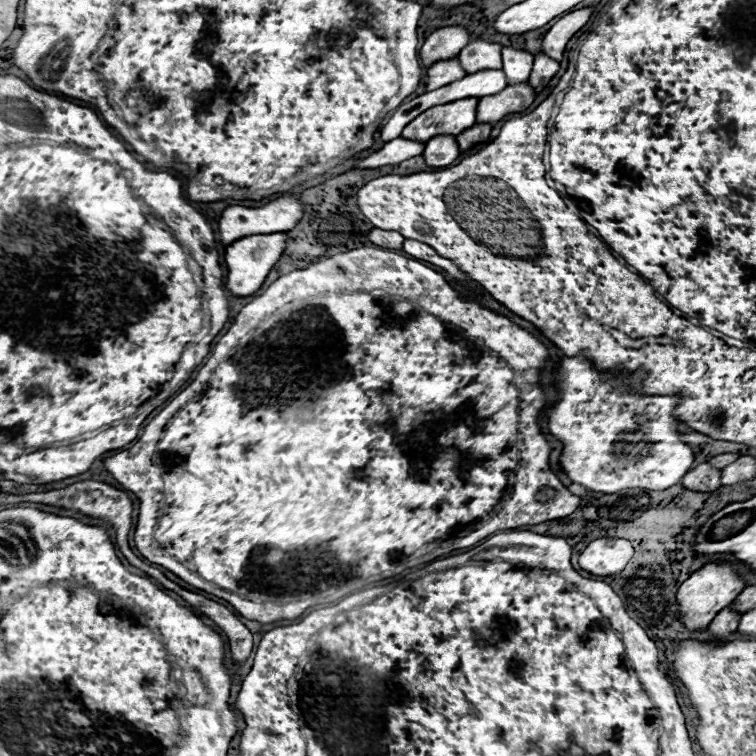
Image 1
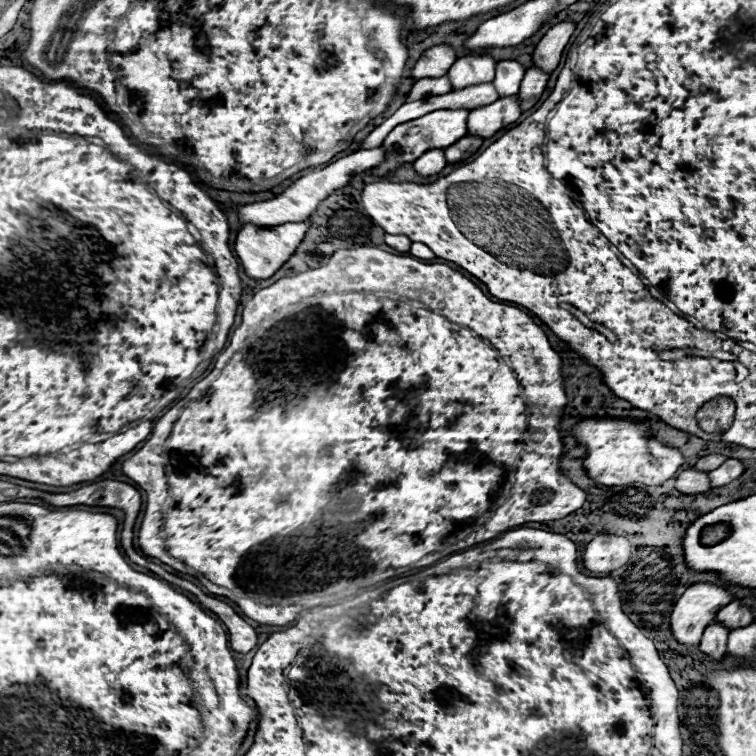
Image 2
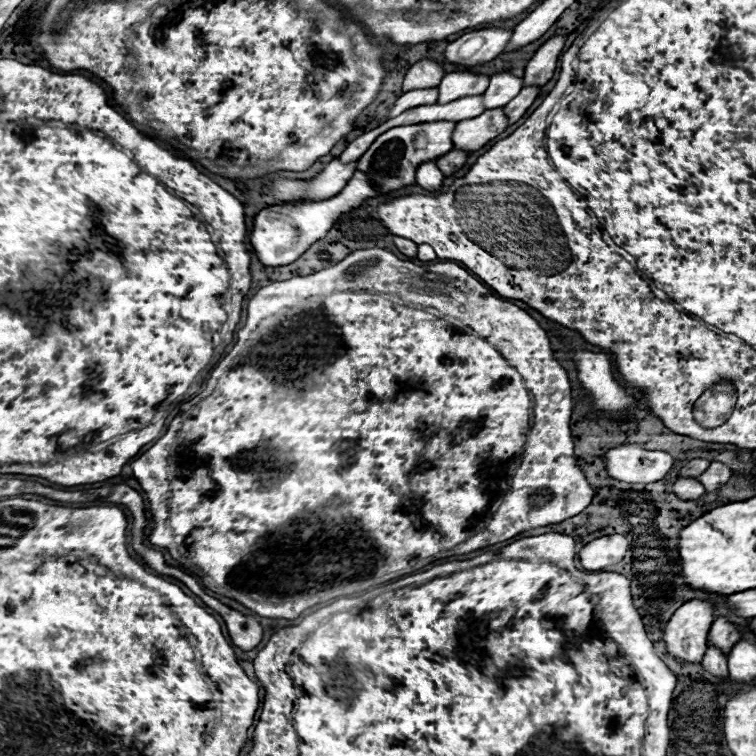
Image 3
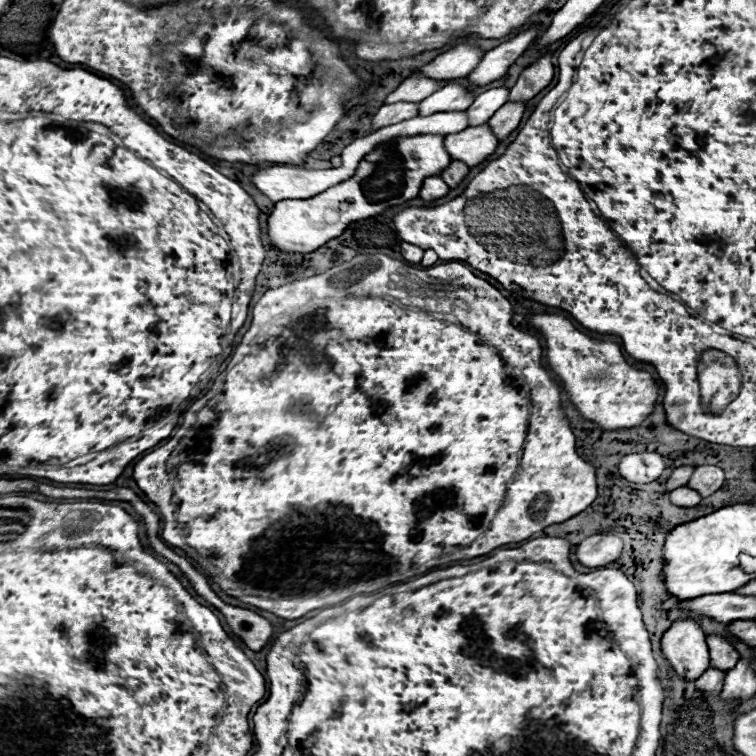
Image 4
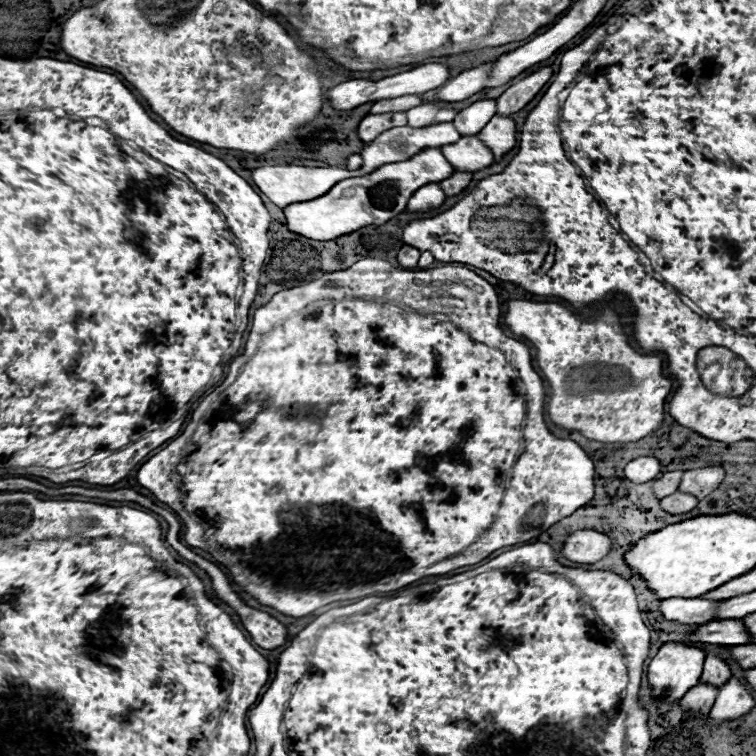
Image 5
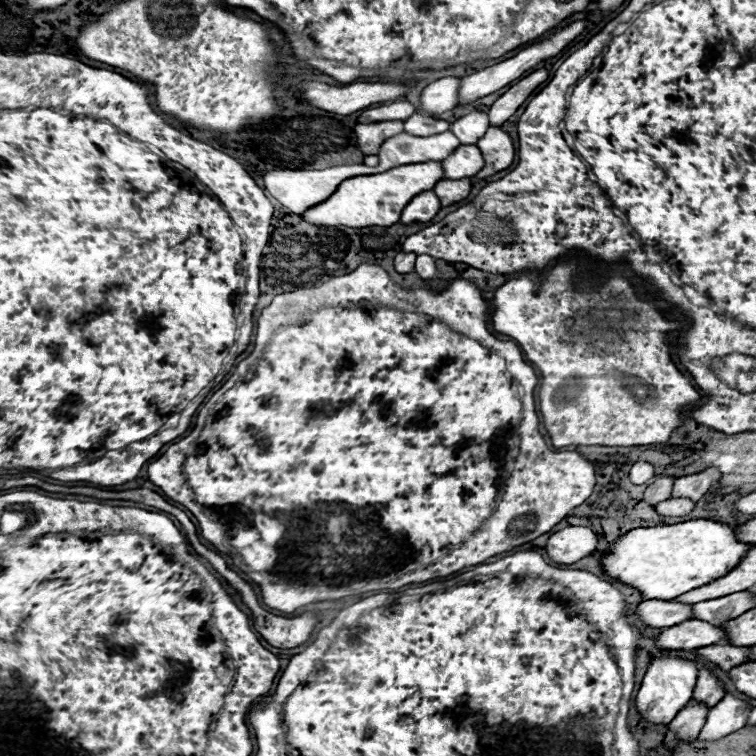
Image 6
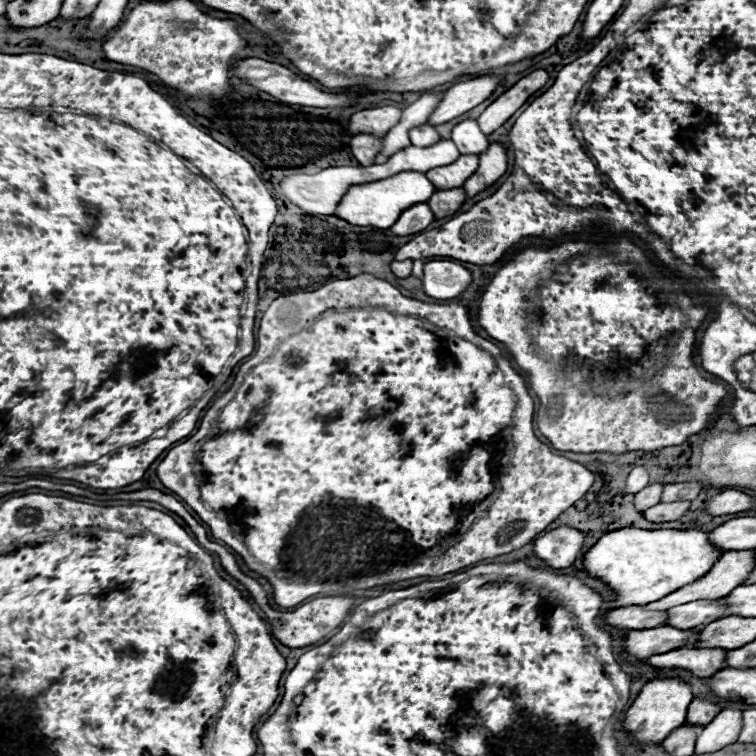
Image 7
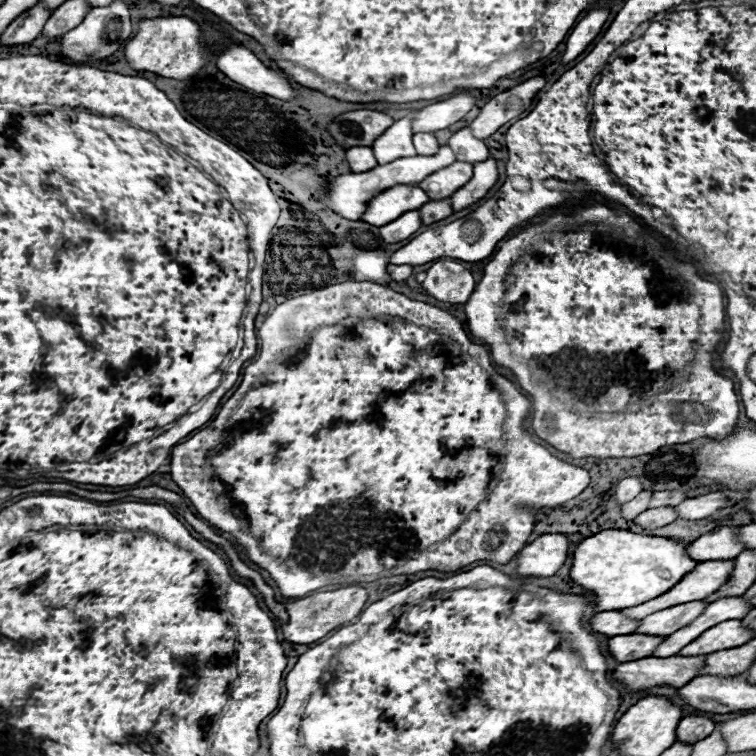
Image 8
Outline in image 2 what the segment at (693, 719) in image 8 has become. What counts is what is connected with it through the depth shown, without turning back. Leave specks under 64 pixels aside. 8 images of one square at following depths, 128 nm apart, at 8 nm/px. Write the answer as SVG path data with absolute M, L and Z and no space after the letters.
M730 602L720 610L720 614L716 616L716 622L720 622L720 626L728 626L730 630L744 628L752 624L752 608L740 606L738 602Z

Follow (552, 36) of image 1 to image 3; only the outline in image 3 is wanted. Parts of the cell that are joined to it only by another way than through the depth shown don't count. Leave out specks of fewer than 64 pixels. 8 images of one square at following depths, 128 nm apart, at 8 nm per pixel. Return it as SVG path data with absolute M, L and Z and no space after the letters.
M560 36L550 38L546 44L542 44L526 66L526 72L522 78L524 86L544 86L554 76L556 62L562 48L564 48L564 38Z

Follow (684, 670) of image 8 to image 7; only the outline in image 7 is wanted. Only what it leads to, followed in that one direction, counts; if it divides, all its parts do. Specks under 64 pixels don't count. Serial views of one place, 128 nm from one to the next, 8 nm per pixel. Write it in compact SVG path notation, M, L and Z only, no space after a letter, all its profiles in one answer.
M684 648L666 654L656 654L644 660L646 666L658 670L686 670L692 676L708 678L724 668L726 650L704 650L704 648Z

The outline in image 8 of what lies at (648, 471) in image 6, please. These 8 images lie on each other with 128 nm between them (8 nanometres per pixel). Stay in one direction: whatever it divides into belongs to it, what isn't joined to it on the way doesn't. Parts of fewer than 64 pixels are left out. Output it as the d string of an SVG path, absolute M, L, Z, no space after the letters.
M624 478L624 480L618 482L614 496L616 496L618 504L624 504L624 502L632 500L640 492L642 492L642 484L638 482L638 478Z

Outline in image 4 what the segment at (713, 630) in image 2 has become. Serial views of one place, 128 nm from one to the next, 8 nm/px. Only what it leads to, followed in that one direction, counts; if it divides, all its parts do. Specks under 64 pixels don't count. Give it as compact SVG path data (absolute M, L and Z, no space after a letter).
M708 668L698 680L696 680L696 690L704 692L706 696L718 696L722 690L724 682L724 672L716 668Z

